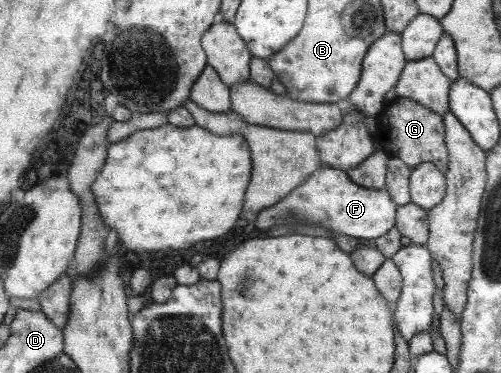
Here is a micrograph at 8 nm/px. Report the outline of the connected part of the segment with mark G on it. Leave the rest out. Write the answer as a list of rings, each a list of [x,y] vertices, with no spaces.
[[[396,97],[381,115],[376,116],[375,146],[381,146],[390,158],[399,158],[414,169],[421,163],[433,163],[445,174],[449,172],[450,150],[446,144],[445,122],[439,113],[420,105],[418,101]]]

